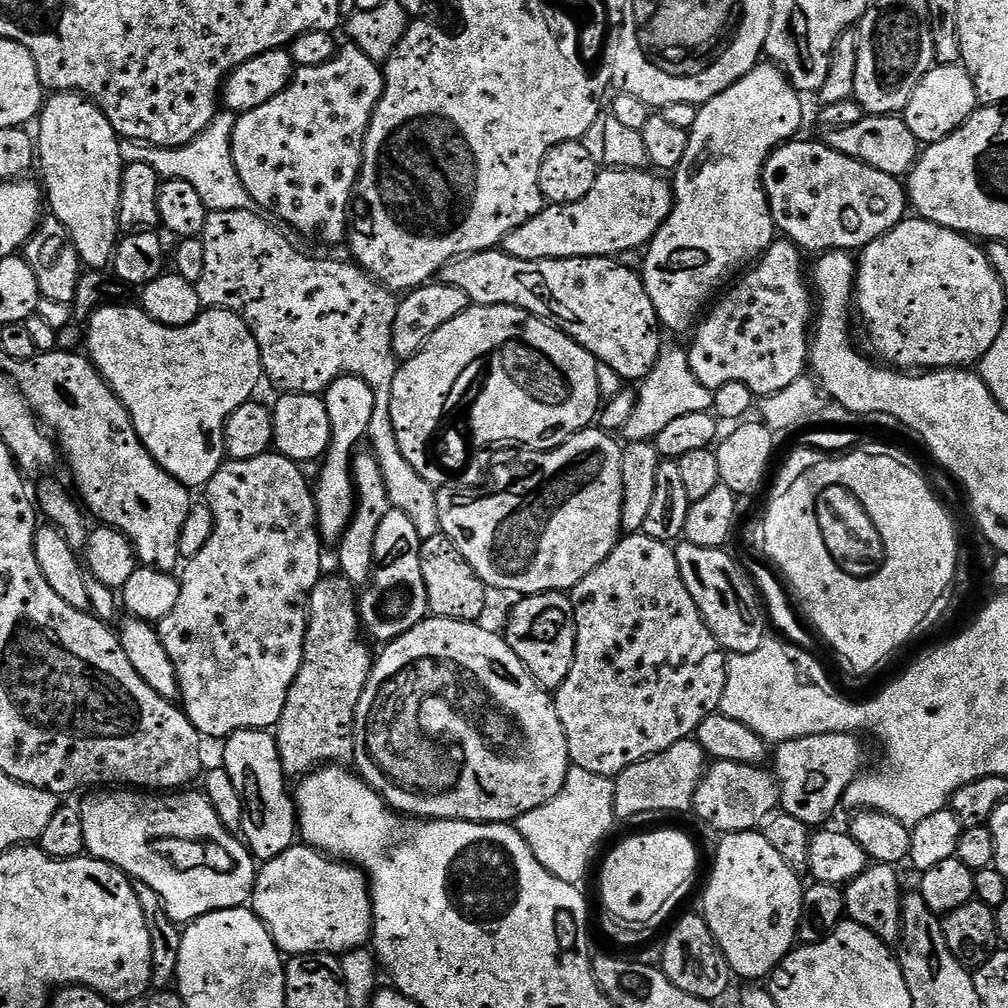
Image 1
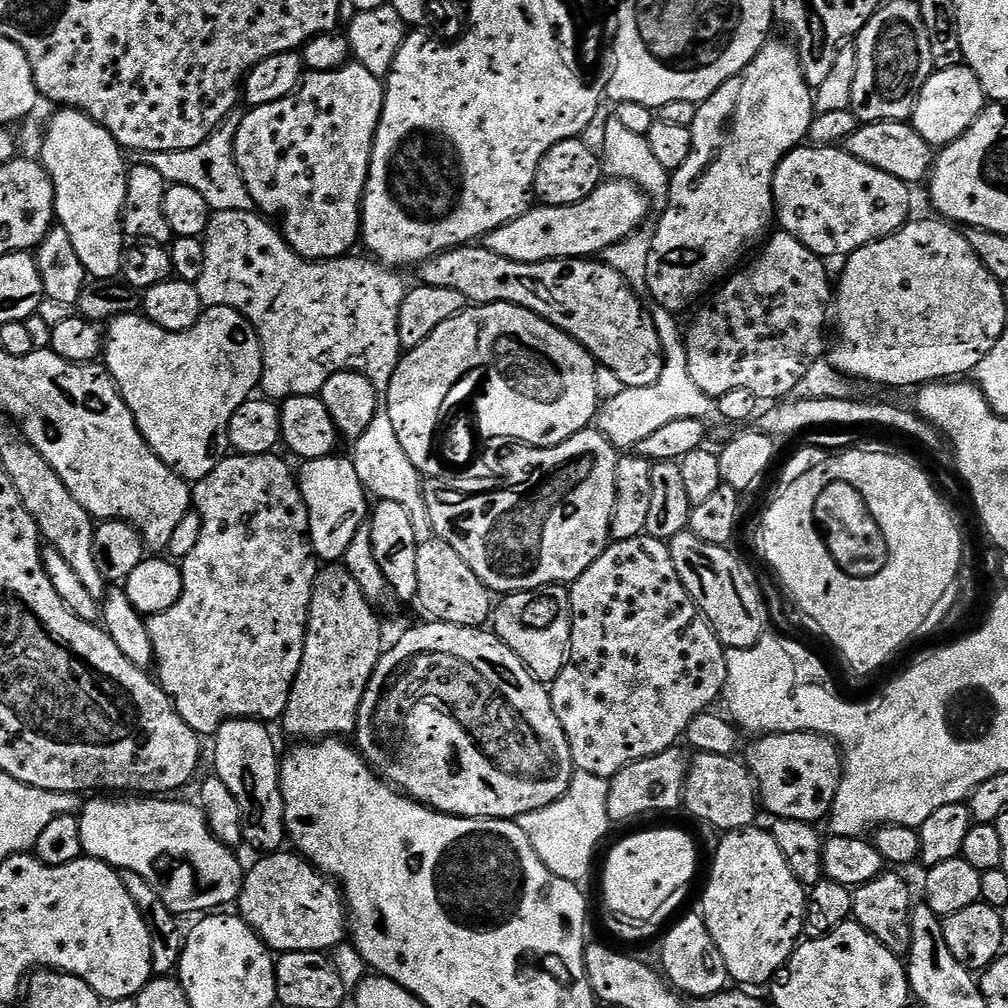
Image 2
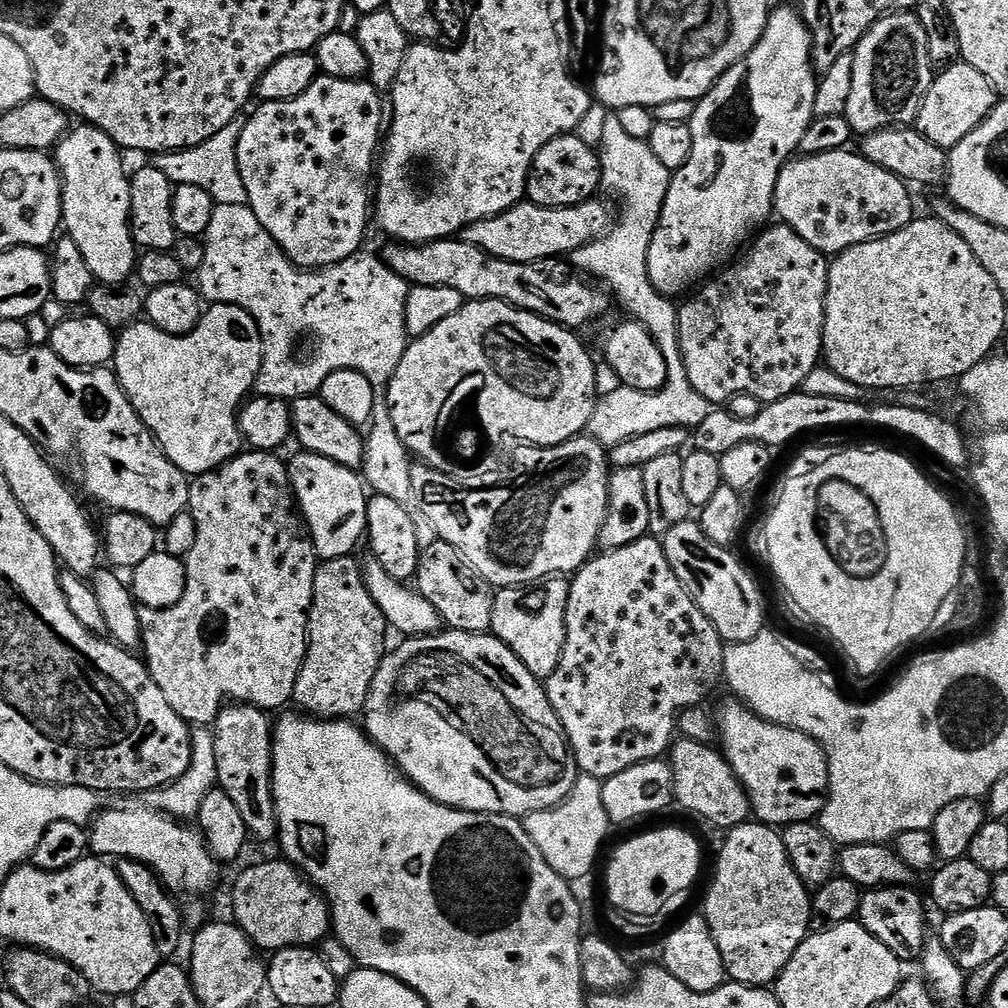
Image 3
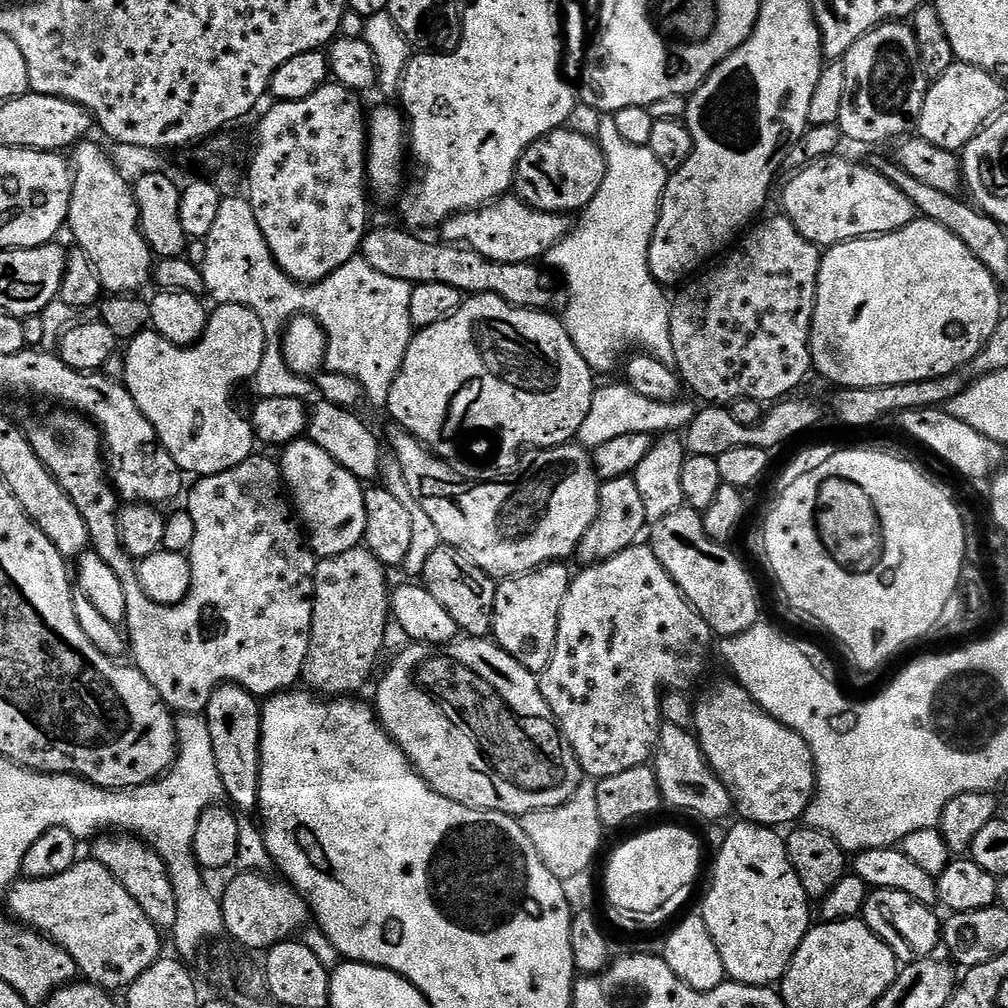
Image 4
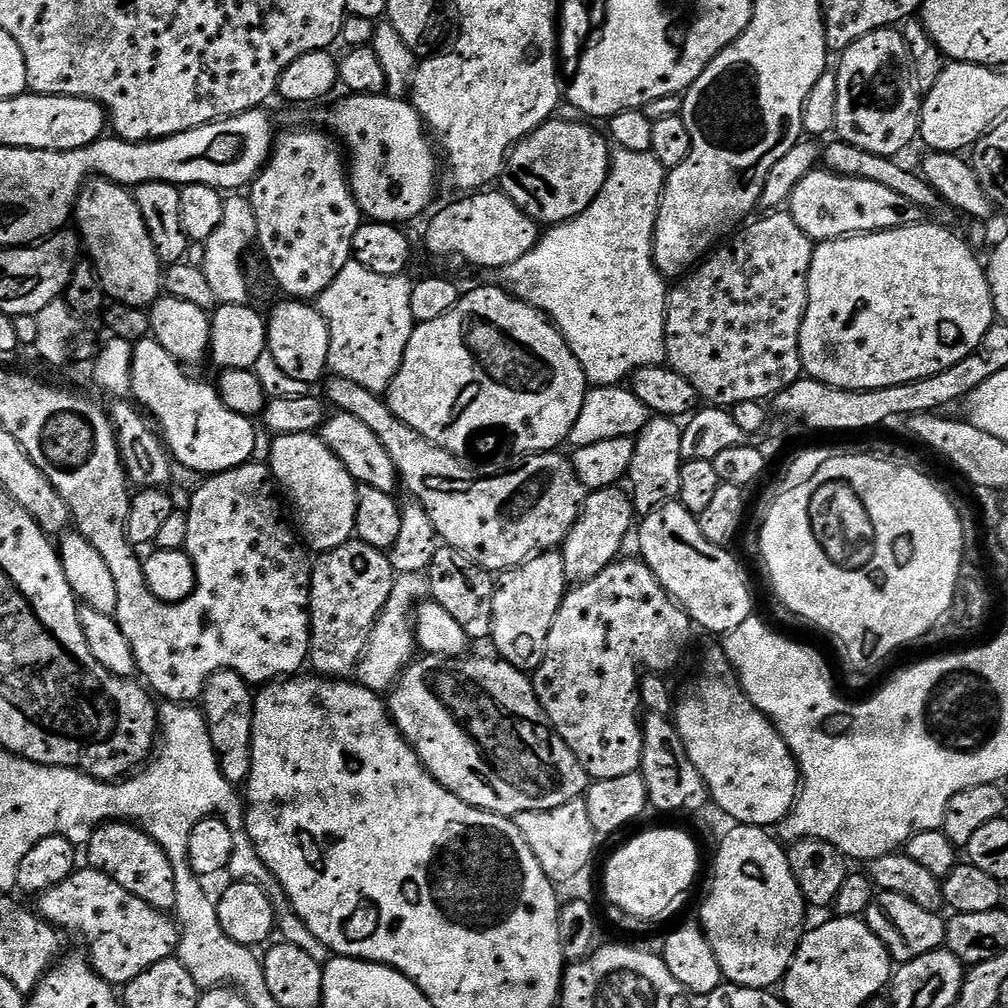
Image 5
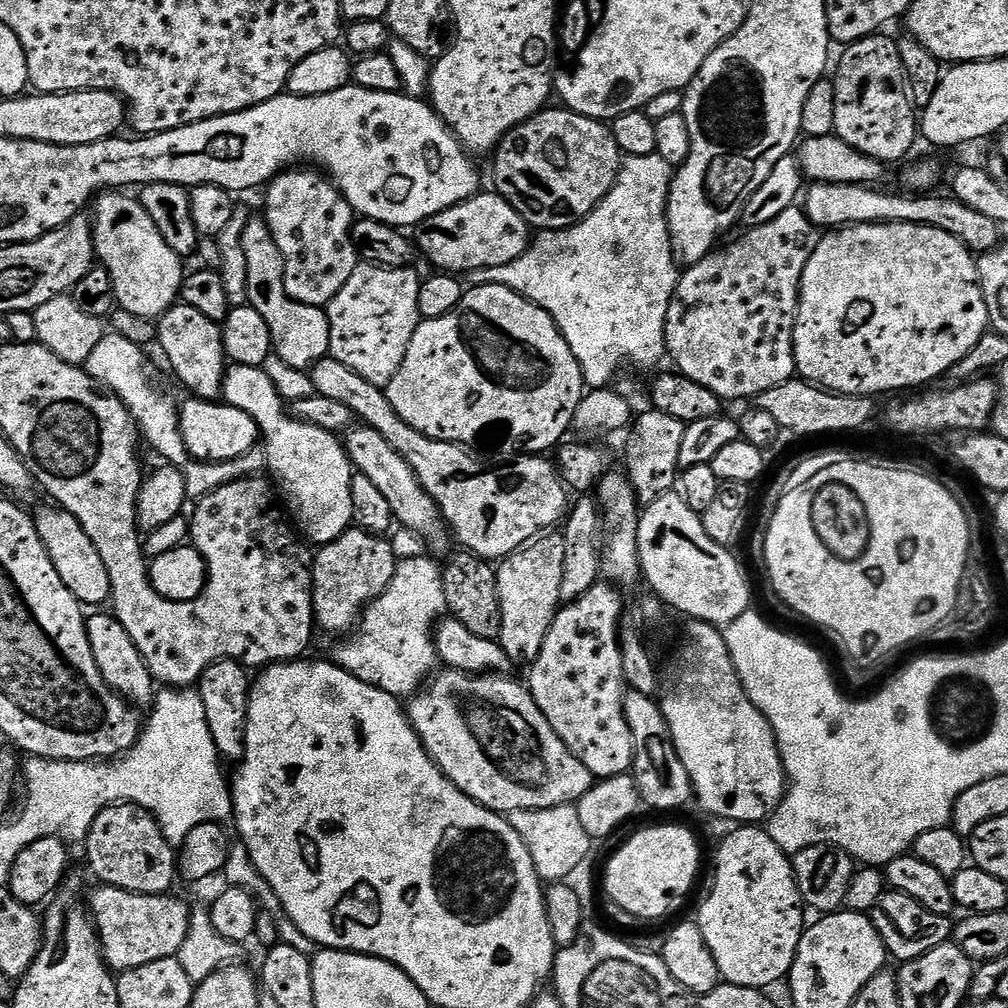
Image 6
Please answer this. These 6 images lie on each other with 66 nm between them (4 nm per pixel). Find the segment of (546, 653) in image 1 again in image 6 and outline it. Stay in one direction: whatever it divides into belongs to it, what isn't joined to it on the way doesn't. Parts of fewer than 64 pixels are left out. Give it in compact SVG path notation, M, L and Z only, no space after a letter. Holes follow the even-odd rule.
M560 534L541 535L535 542L525 544L505 560L499 561L496 581L502 626L498 643L506 650L513 665L531 666L542 650L542 642L546 642L546 634L562 604L563 561L564 538Z

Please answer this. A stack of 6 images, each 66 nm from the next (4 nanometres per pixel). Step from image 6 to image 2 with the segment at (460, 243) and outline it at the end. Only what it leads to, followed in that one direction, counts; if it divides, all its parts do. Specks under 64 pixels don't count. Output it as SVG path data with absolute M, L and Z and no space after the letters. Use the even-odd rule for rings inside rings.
M605 179L582 202L570 206L554 206L546 204L533 206L518 218L506 222L506 226L498 226L490 235L485 236L483 247L494 250L494 254L502 254L502 258L510 258L514 262L546 262L547 260L578 260L592 258L602 254L610 246L622 242L627 236L641 227L640 224L648 216L650 198L636 184L628 180Z

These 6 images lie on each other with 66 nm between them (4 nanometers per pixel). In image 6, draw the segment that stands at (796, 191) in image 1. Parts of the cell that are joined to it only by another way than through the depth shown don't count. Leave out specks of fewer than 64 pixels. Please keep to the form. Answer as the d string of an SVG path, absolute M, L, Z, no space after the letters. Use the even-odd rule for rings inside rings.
M813 183L810 190L808 192L805 191L802 196L802 207L804 209L804 213L808 216L808 221L813 226L813 229L816 230L835 230L838 228L847 228L854 224L921 224L922 226L934 226L938 230L946 230L946 234L954 234L954 238L958 238L962 241L964 245L967 246L968 251L973 254L983 254L985 252L990 251L990 249L995 248L997 244L1001 243L1002 236L1000 236L1000 232L1002 232L1001 225L996 224L990 218L985 218L983 214L978 214L978 210L970 210L970 206L966 206L962 202L958 202L951 195L945 194L945 196L932 196L936 194L903 194L904 196L895 196L892 192L880 192L884 190L877 190L872 186L865 186L863 184L818 184Z

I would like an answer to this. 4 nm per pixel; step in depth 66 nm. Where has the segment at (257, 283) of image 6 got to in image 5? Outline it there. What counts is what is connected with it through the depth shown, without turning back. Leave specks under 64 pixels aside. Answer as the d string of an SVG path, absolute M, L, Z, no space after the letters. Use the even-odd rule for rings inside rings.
M282 300L282 303L276 305L271 314L268 314L266 323L268 325L267 353L274 358L275 365L278 366L285 379L297 385L314 384L320 381L328 368L330 336L328 323L322 318L319 309L307 301Z

